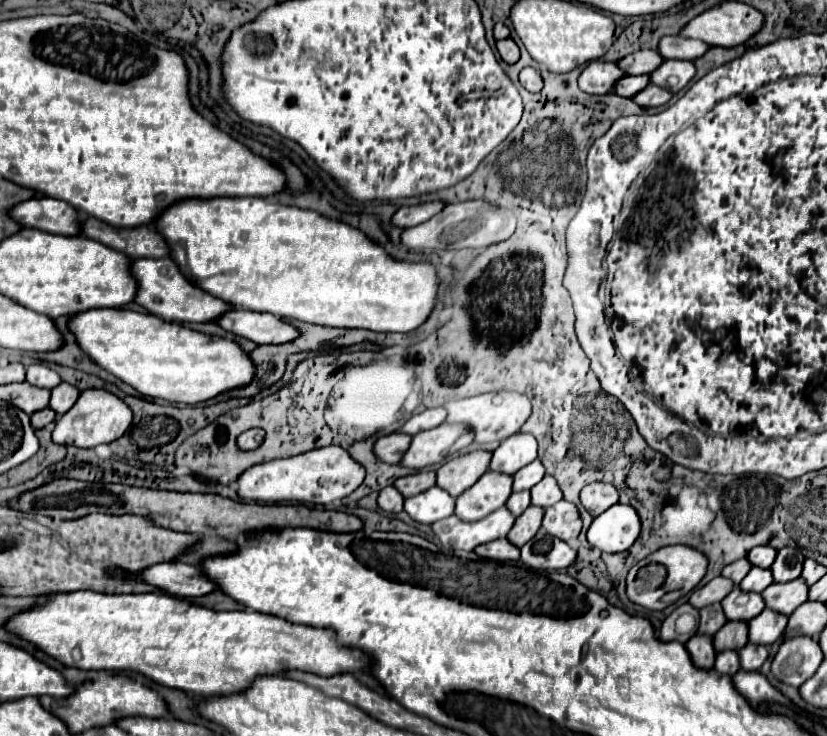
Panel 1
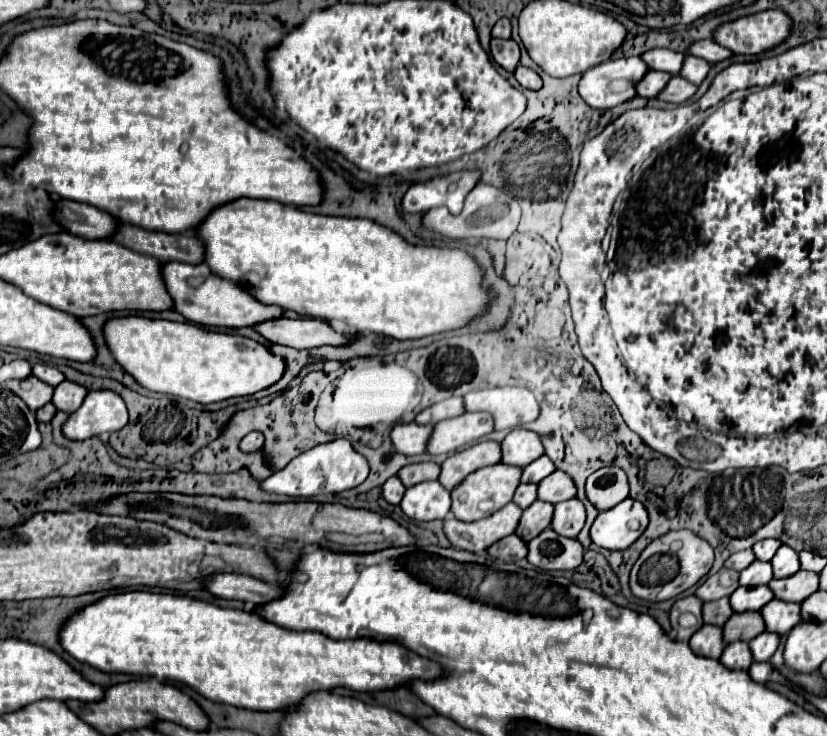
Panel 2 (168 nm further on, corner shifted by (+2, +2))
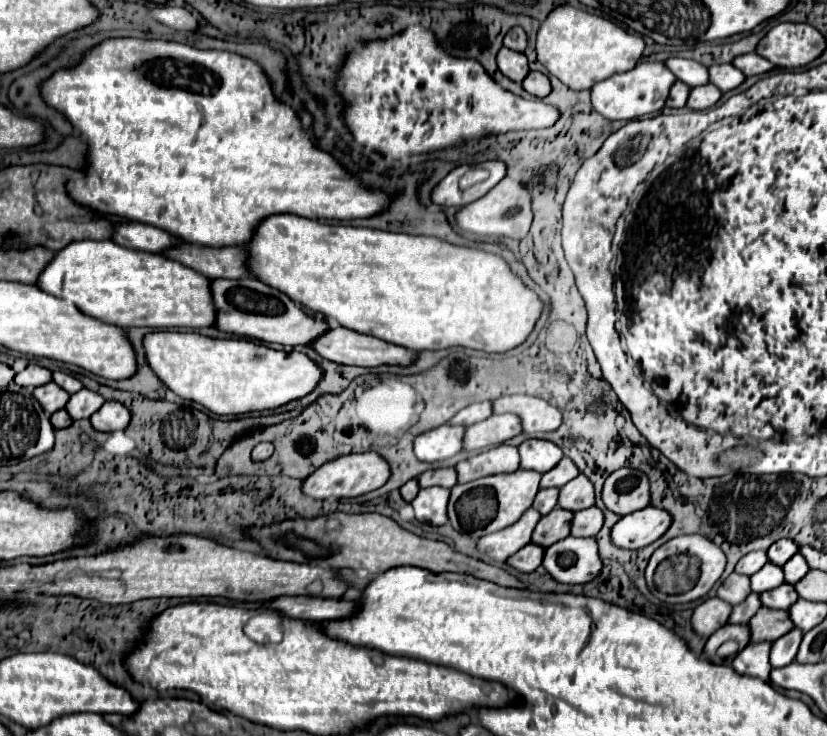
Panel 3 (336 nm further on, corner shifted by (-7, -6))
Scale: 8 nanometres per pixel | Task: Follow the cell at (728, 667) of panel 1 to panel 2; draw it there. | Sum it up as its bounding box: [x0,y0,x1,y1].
[719,642,753,670]

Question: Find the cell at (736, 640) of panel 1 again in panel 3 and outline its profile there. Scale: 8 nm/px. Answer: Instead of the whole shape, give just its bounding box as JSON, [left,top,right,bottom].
[748,608,794,642]

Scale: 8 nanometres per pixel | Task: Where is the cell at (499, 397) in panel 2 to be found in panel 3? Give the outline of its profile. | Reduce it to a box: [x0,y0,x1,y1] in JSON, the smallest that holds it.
[494,394,562,434]

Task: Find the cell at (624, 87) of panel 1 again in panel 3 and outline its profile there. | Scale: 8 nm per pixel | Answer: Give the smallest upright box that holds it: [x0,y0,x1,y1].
[666,82,690,108]

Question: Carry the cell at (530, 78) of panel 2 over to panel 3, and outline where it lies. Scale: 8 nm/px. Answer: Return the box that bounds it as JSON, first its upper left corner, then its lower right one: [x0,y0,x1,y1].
[522,72,550,98]

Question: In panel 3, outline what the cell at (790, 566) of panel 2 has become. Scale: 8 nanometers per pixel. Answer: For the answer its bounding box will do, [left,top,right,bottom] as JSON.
[784,552,808,584]

